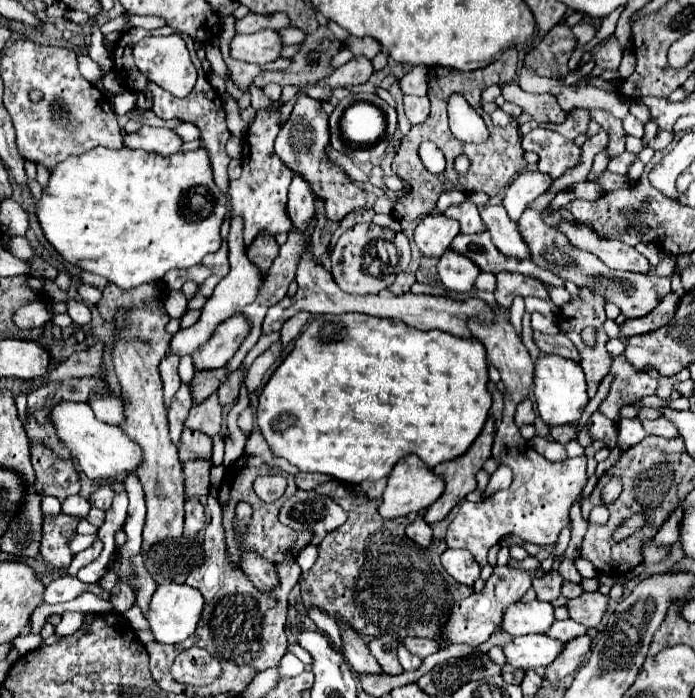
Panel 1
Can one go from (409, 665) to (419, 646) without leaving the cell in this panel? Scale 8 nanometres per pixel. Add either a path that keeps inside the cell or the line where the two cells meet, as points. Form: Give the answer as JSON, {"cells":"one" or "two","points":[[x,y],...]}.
{"cells":"two","points":[[403,641],[405,643],[405,648],[408,648],[408,651],[410,653],[417,655],[422,660]]}

